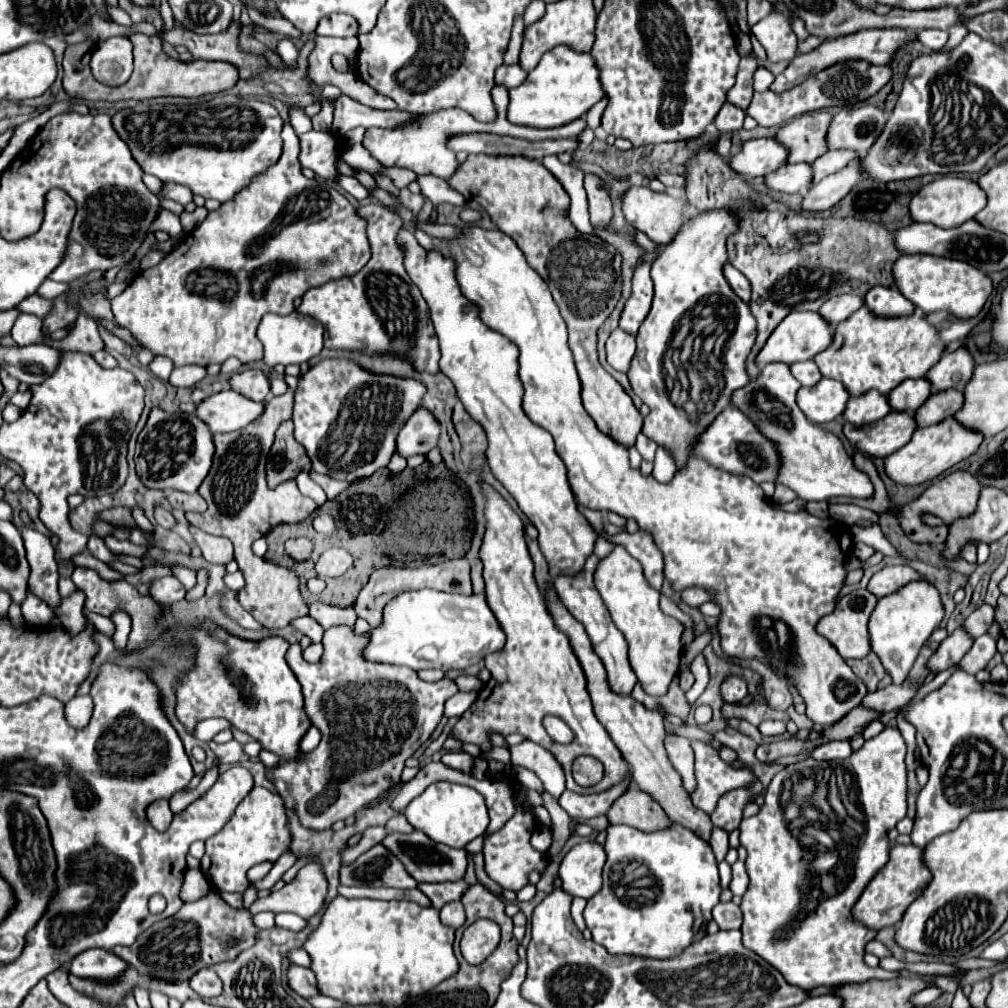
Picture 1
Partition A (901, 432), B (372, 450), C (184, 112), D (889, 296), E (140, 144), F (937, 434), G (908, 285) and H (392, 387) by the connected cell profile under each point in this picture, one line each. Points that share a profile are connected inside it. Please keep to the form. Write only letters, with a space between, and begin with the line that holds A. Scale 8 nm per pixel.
A
B H
C E
D
F
G

